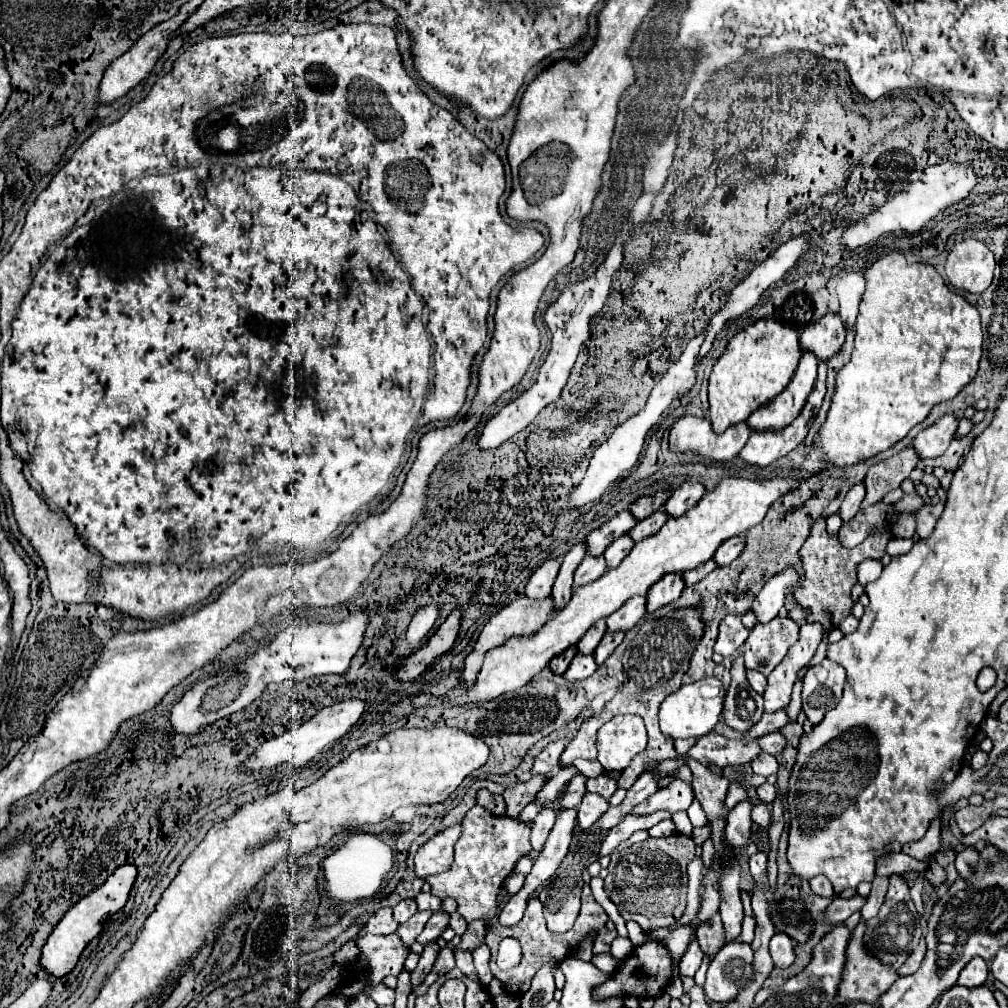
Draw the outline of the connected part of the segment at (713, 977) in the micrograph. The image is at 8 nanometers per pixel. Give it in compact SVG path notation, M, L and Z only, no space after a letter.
M744 941L726 943L712 959L704 991L710 1001L728 1003L742 991L754 977L752 973L754 951Z

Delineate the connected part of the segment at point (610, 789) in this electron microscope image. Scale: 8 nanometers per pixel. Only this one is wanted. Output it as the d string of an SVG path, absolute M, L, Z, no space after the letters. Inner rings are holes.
M598 775L594 779L586 779L586 789L590 793L598 793L604 799L610 799L612 793L616 791L616 781L610 775Z

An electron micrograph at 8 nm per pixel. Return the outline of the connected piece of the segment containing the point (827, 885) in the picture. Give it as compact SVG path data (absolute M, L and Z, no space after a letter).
M816 875L814 879L810 879L810 887L812 887L812 891L814 891L816 895L820 895L820 897L833 898L835 895L830 879L824 877L824 875L822 875L822 877Z

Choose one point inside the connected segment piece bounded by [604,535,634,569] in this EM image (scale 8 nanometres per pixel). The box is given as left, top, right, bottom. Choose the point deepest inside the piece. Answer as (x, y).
(621, 547)

